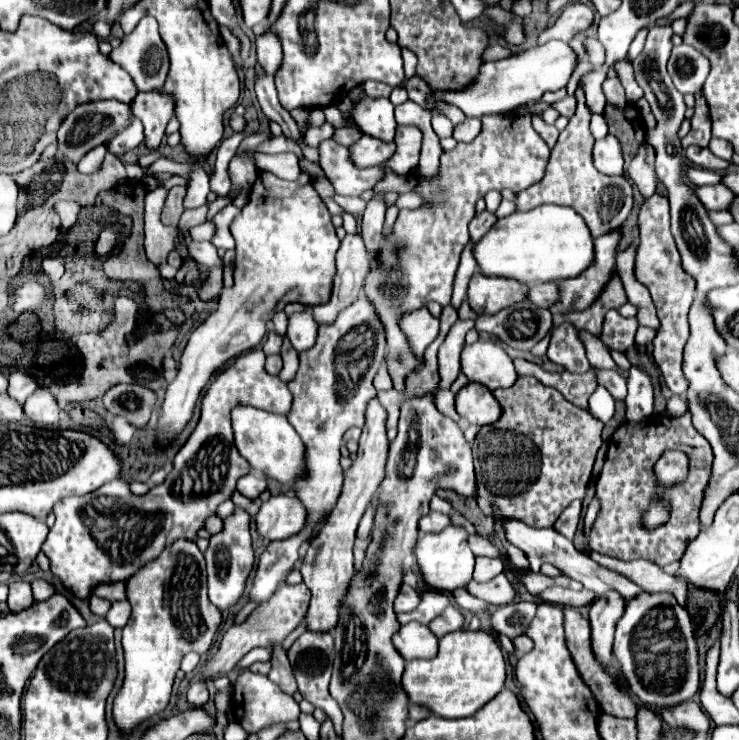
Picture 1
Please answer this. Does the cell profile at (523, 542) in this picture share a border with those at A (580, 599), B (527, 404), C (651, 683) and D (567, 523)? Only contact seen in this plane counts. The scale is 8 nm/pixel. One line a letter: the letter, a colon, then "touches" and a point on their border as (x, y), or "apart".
A: touches (591, 591)
B: touches (525, 522)
C: touches (634, 596)
D: touches (561, 534)

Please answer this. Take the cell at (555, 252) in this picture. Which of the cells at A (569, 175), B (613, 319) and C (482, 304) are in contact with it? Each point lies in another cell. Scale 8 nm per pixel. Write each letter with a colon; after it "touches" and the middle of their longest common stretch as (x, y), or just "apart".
A: touches (562, 205)
B: apart
C: touches (502, 276)

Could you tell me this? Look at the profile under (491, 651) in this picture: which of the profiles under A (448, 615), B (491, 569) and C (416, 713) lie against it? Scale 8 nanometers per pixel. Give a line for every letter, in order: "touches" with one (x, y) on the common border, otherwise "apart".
A: touches (451, 632)
B: apart
C: touches (424, 706)

